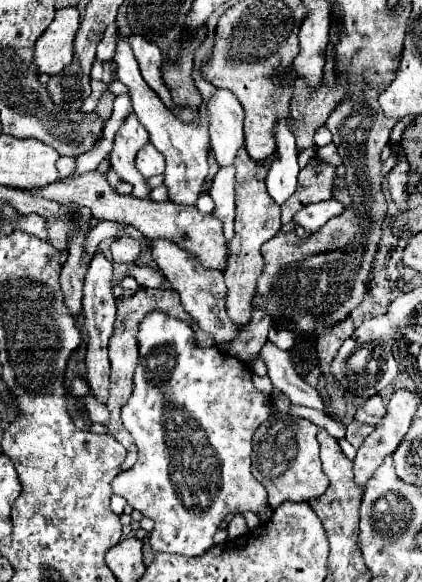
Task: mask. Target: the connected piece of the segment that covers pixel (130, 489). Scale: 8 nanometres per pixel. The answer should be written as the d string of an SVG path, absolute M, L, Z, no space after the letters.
M150 313L142 319L140 331L138 331L138 347L140 347L140 361L134 373L134 393L128 399L128 403L122 407L120 411L120 419L124 423L124 427L130 431L130 435L136 441L138 447L138 461L134 463L132 469L122 471L114 477L112 481L112 491L114 495L124 497L134 509L138 509L144 517L150 517L154 521L154 529L150 531L148 539L150 539L150 547L154 551L166 551L166 553L178 553L178 555L202 555L204 551L208 551L214 541L214 533L220 525L220 521L228 515L228 513L242 513L242 511L260 511L266 507L266 489L262 483L258 483L250 471L250 451L252 451L252 435L254 431L272 415L272 403L268 399L268 395L262 395L254 389L252 385L252 371L246 363L230 357L228 353L220 351L218 347L208 347L202 349L196 345L194 341L194 333L188 327L186 321L178 321L172 317L166 317L164 313Z

